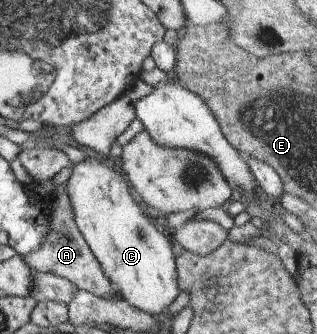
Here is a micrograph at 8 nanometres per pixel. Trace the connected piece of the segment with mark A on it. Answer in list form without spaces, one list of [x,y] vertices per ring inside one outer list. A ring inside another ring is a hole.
[[[64,183],[59,184],[50,194],[47,225],[43,243],[36,250],[25,254],[22,262],[31,271],[50,273],[63,278],[78,290],[103,299],[114,298],[114,288],[102,274],[99,264],[74,224],[70,203],[64,192]]]

